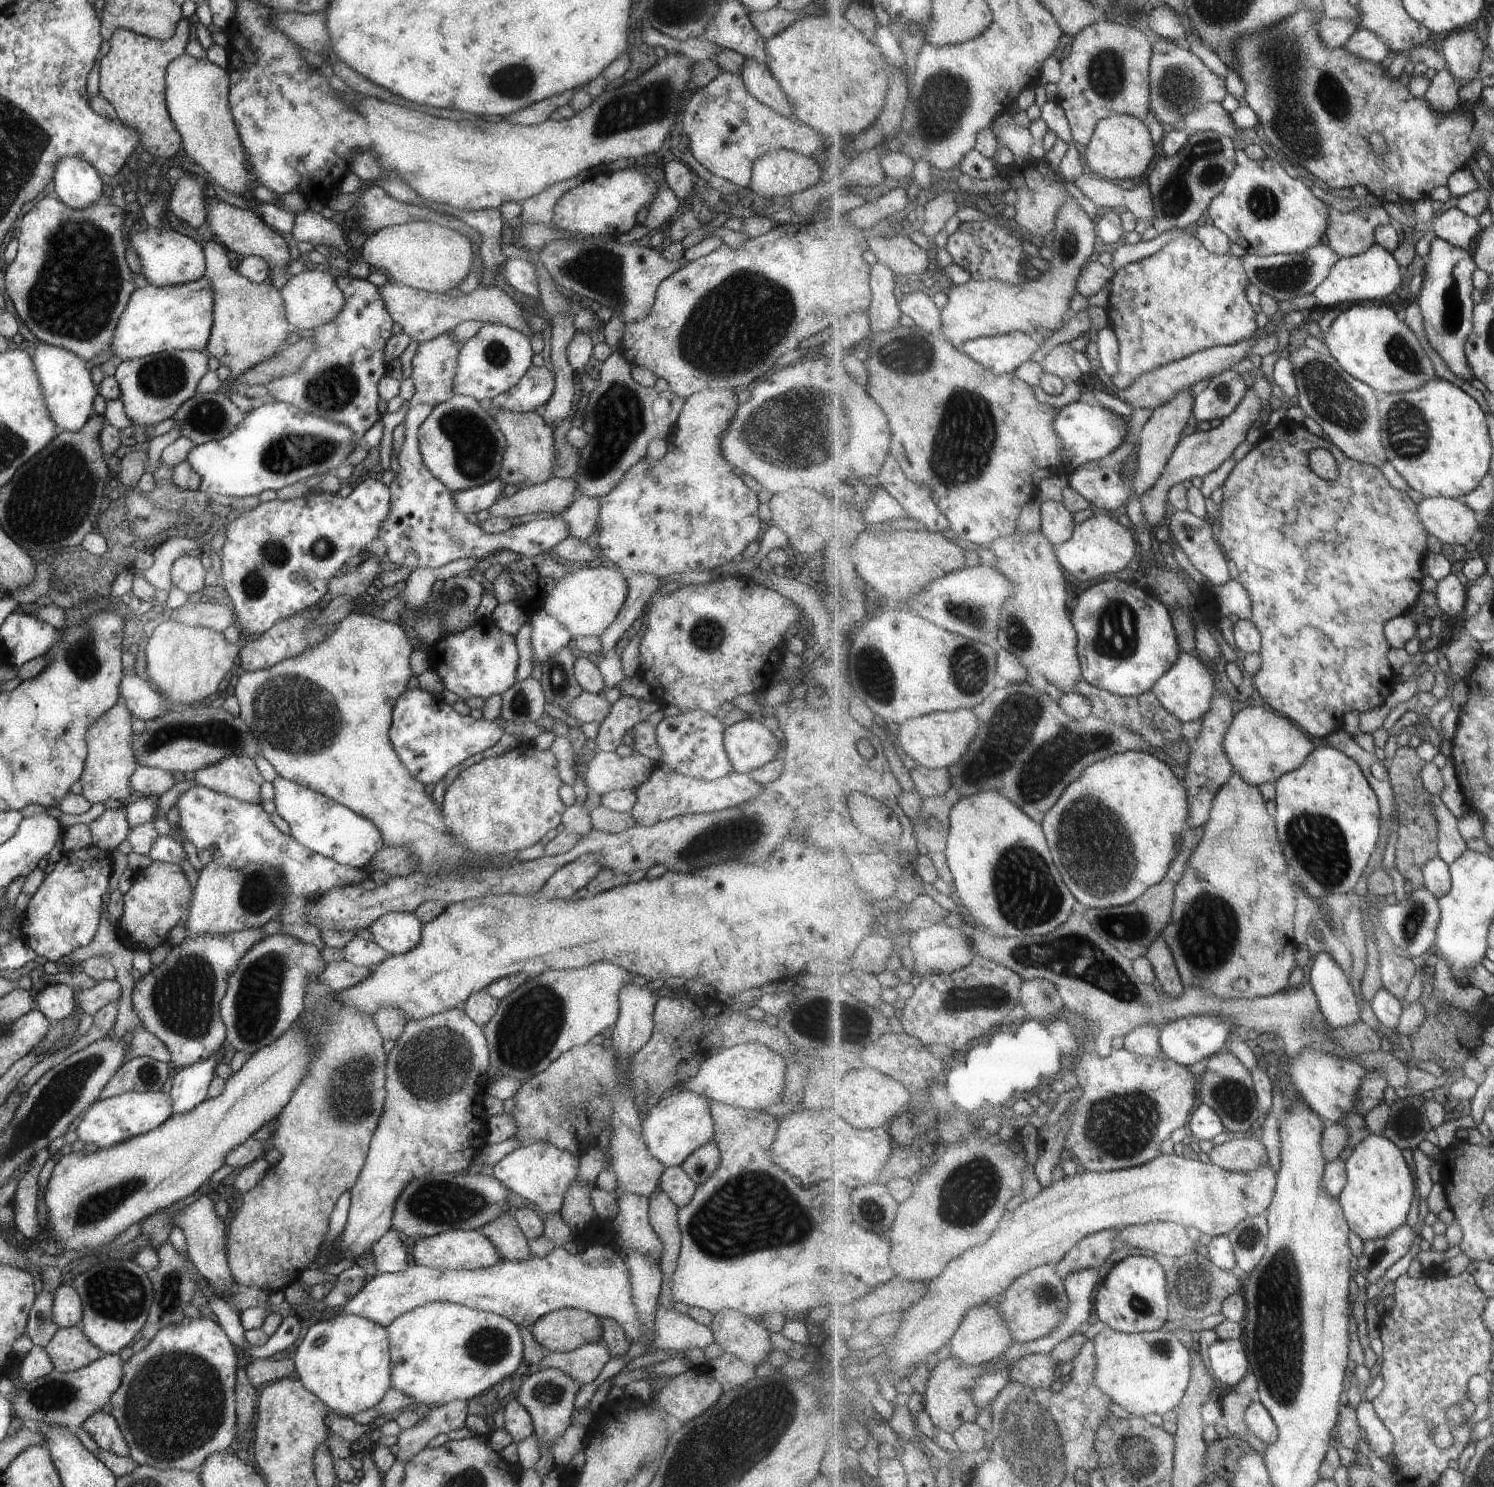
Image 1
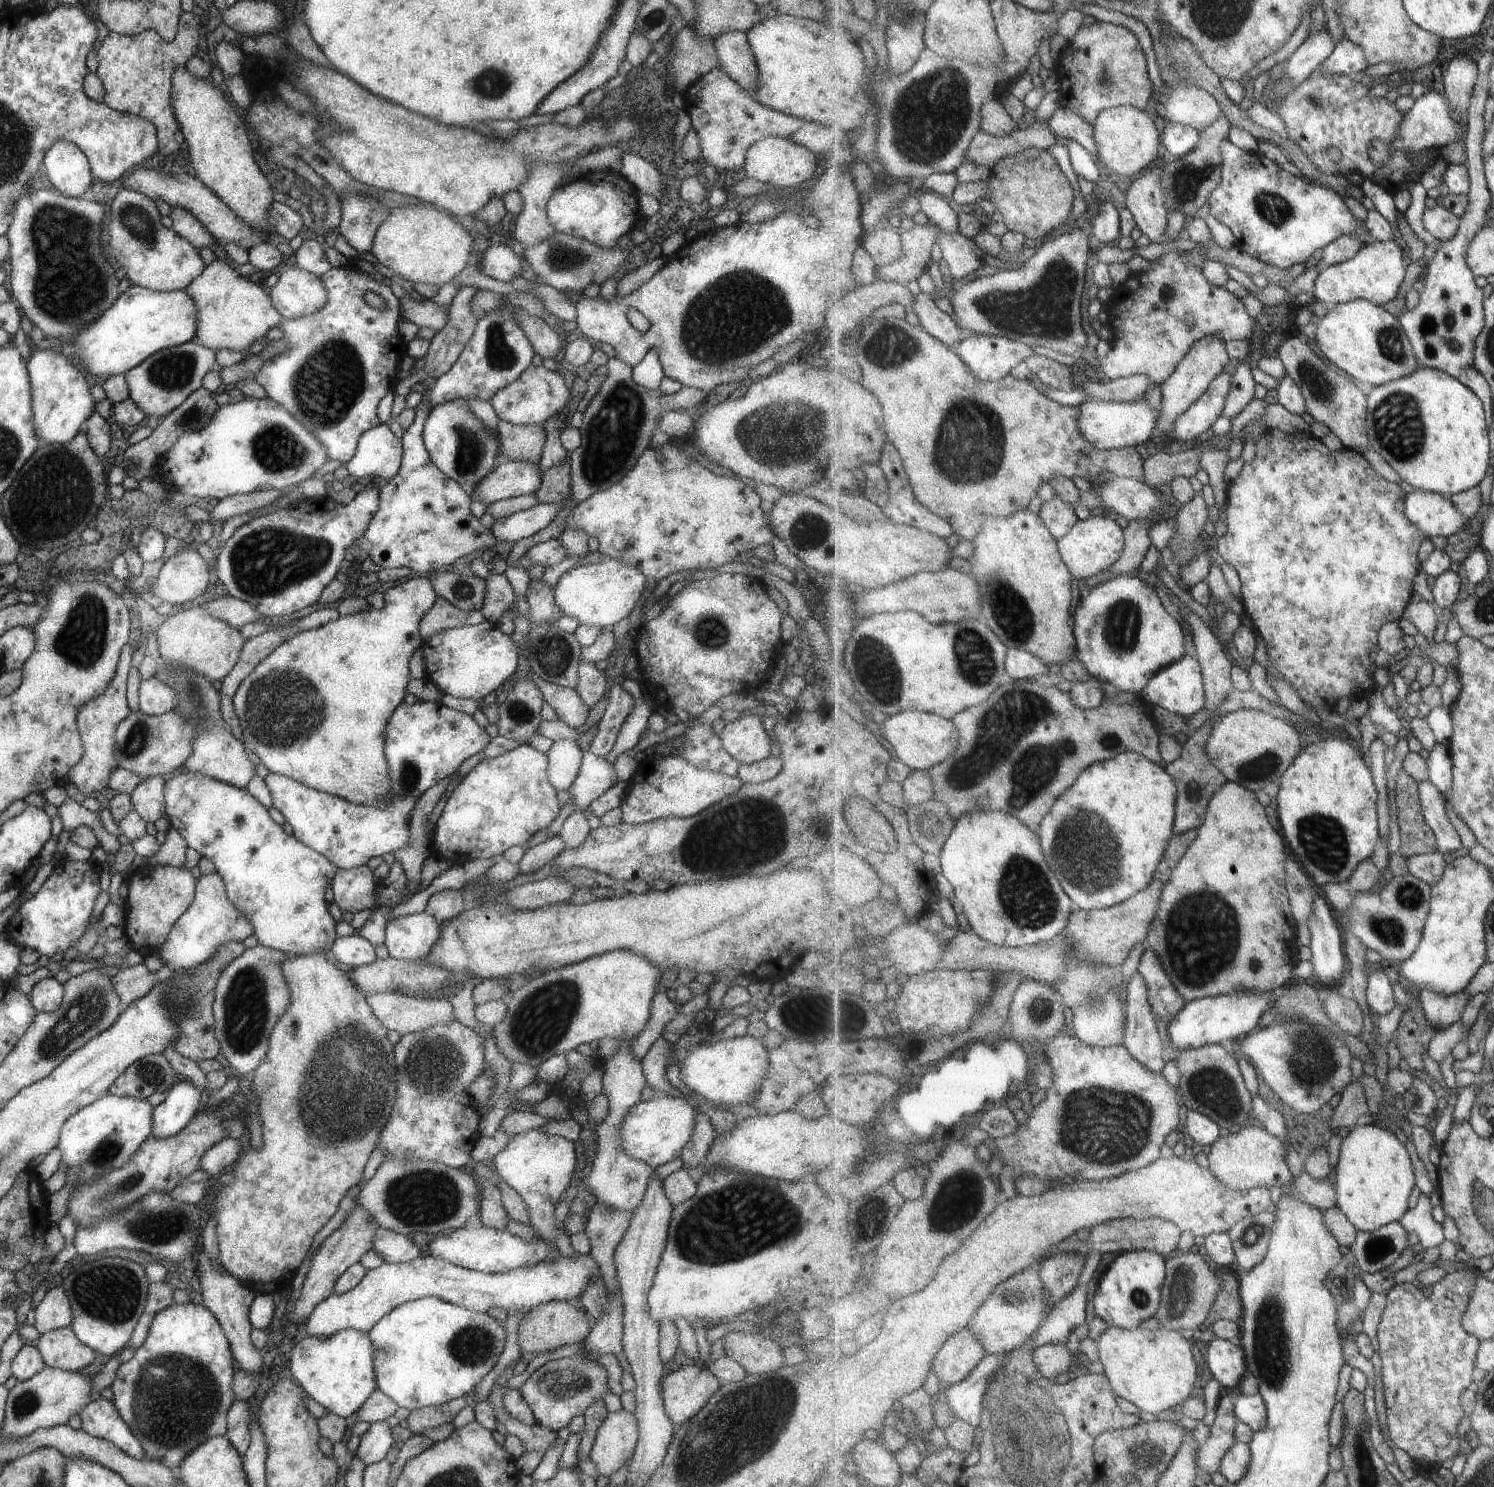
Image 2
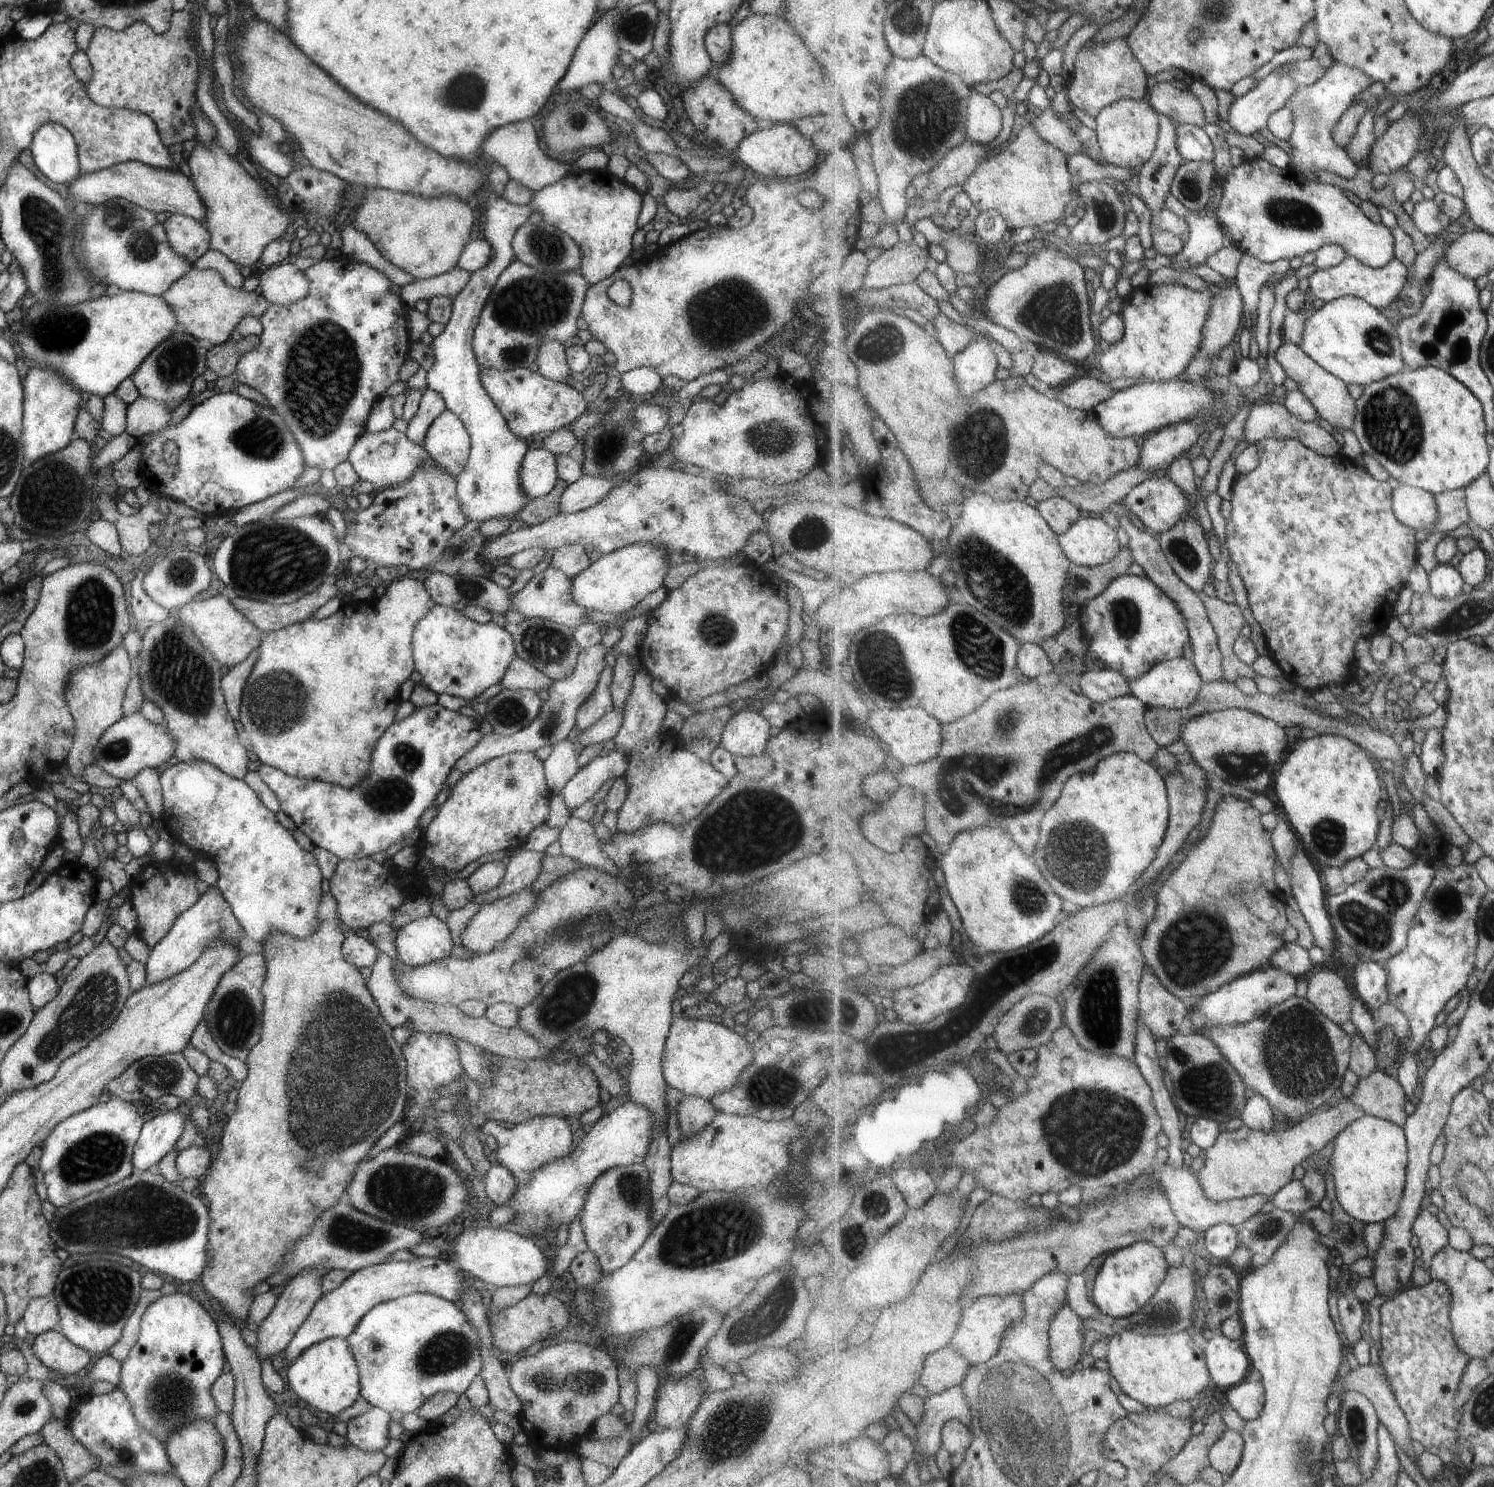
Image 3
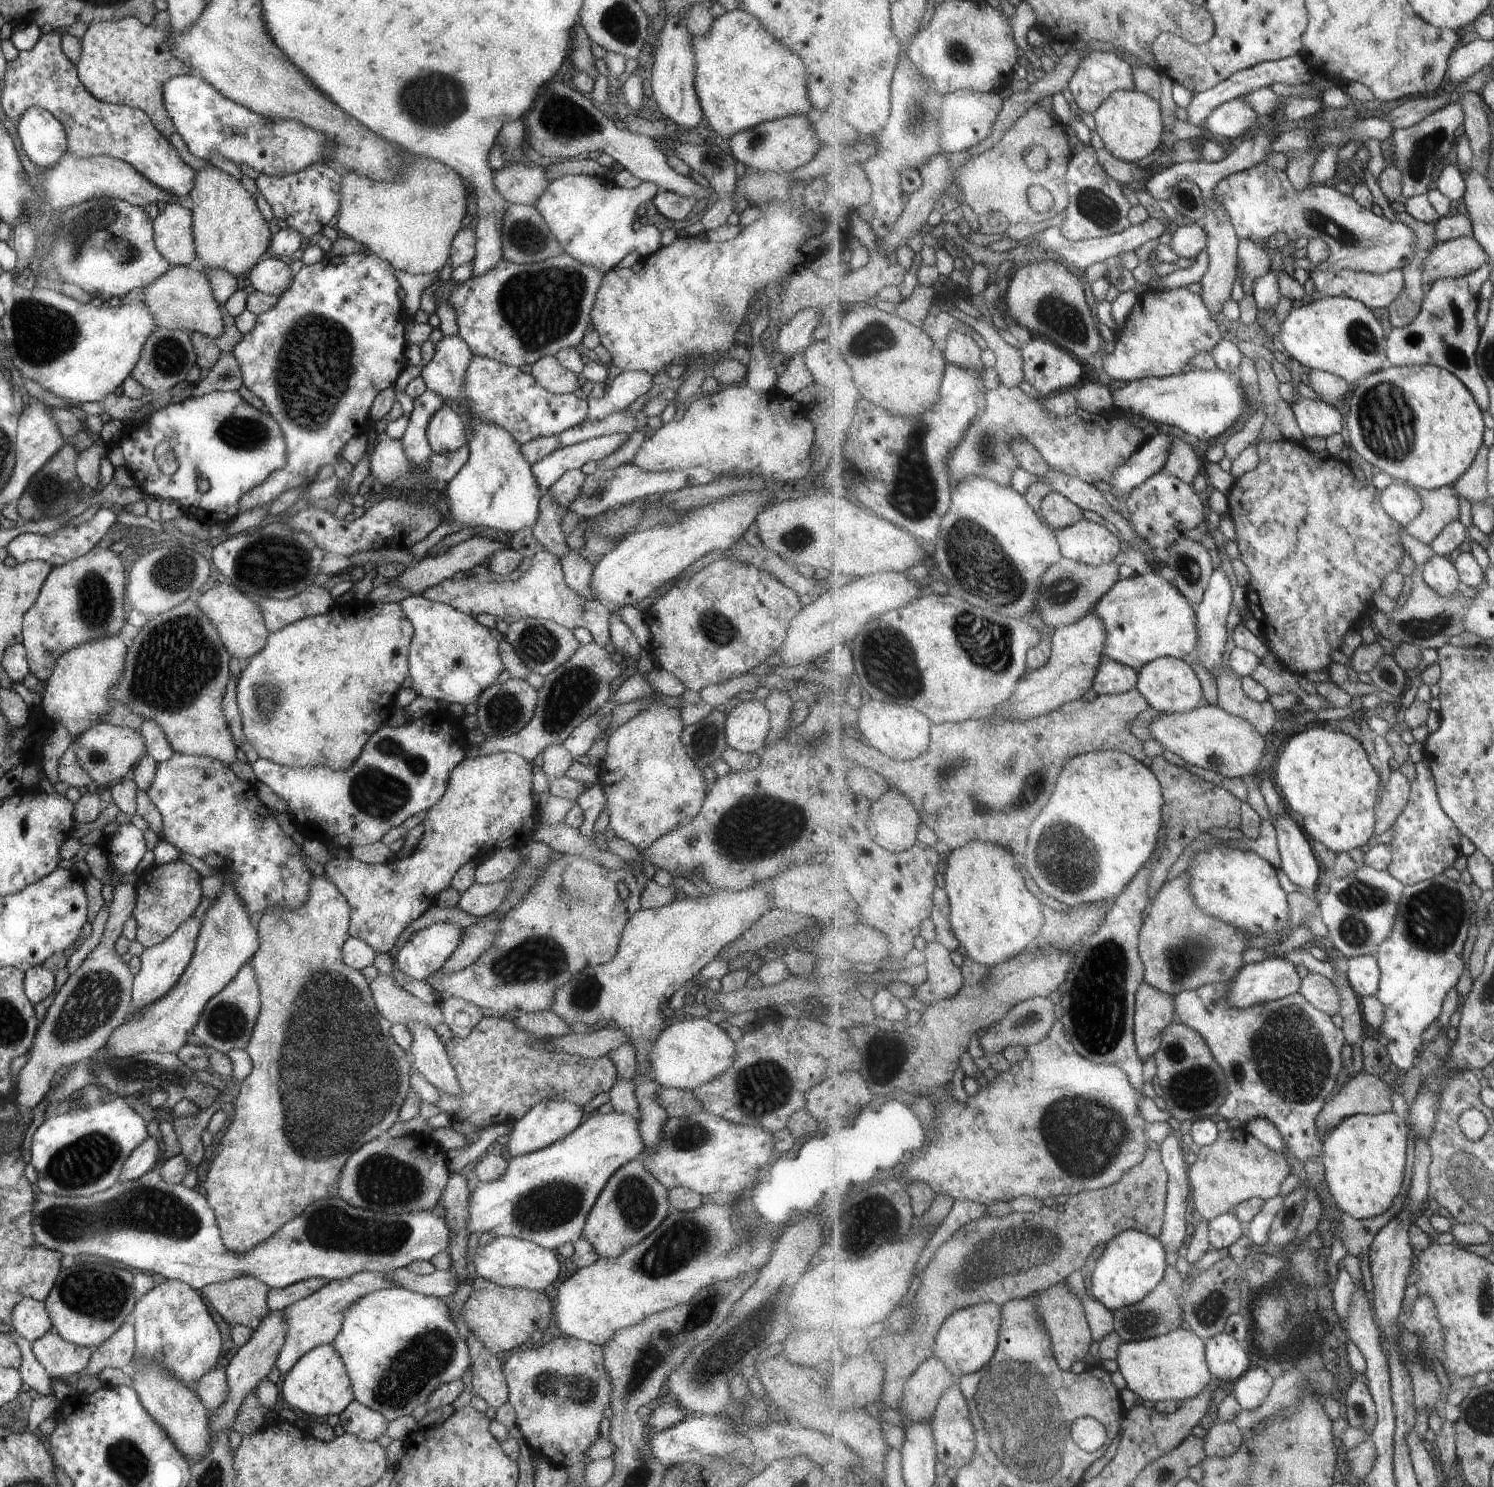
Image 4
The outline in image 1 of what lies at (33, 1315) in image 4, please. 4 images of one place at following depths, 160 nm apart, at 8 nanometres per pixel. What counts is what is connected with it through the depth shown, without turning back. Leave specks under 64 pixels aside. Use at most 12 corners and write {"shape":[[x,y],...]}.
{"shape":[[73,1287],[54,1290],[51,1316],[60,1327],[79,1325],[81,1299]]}

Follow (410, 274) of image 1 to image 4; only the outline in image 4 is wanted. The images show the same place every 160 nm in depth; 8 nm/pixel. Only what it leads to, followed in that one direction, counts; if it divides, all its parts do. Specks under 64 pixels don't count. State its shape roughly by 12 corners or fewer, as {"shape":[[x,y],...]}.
{"shape":[[427,157],[393,182],[341,170],[337,229],[394,270],[439,271],[462,178]]}

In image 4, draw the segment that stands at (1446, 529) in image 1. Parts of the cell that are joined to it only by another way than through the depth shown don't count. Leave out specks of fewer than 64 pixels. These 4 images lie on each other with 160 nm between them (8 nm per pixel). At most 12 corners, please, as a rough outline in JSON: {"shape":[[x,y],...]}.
{"shape":[[1411,485],[1382,490],[1384,509],[1403,527],[1417,520],[1424,500]]}

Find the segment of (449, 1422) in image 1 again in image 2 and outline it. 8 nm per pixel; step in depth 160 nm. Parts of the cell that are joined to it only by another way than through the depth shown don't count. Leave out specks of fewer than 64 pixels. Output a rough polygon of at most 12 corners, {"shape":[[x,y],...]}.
{"shape":[[466,1396],[409,1411],[414,1434],[449,1423],[469,1404]]}

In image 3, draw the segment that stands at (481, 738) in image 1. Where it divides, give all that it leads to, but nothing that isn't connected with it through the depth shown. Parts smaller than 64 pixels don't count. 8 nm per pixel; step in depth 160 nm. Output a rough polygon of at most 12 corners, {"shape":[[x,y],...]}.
{"shape":[[415,707],[351,788],[257,773],[311,844],[356,861],[403,841],[473,718]]}

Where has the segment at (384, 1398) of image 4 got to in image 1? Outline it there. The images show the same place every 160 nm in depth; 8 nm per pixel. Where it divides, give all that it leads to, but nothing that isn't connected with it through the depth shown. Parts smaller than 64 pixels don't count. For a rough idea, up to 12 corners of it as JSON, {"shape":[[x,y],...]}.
{"shape":[[429,1303],[387,1326],[390,1388],[488,1396],[522,1361],[505,1317]]}

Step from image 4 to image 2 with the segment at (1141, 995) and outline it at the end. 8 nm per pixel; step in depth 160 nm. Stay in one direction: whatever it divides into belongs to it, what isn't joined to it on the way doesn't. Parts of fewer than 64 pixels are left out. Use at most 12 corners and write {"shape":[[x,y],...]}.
{"shape":[[1146,947],[1137,970],[1153,1012],[1170,1024],[1186,1006],[1158,954]]}

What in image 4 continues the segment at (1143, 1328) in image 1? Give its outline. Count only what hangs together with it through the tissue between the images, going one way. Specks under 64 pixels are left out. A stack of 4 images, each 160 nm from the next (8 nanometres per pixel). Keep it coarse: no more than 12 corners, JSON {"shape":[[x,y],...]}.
{"shape":[[1139,1231],[1106,1245],[1089,1285],[1114,1312],[1165,1280],[1165,1246]]}

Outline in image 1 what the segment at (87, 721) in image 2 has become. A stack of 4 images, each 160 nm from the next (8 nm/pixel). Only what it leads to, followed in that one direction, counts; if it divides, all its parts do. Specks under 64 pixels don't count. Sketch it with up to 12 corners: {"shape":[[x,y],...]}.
{"shape":[[122,697],[87,729],[78,778],[89,803],[132,794],[131,715]]}

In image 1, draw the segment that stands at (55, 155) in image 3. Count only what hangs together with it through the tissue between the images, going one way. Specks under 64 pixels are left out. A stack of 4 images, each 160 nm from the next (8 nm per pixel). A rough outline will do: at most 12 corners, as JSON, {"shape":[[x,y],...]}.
{"shape":[[64,156],[55,165],[57,200],[84,209],[101,196],[97,171]]}

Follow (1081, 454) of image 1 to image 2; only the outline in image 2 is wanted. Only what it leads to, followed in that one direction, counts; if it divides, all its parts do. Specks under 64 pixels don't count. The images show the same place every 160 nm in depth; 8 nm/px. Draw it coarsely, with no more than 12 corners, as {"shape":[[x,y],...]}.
{"shape":[[1085,401],[1081,434],[1098,449],[1149,445],[1147,401]]}

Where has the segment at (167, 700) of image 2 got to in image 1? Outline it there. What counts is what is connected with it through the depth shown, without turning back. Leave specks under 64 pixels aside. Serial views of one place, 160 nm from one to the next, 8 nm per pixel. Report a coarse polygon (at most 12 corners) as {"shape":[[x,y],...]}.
{"shape":[[123,675],[118,693],[131,716],[153,719],[169,710],[136,675]]}

